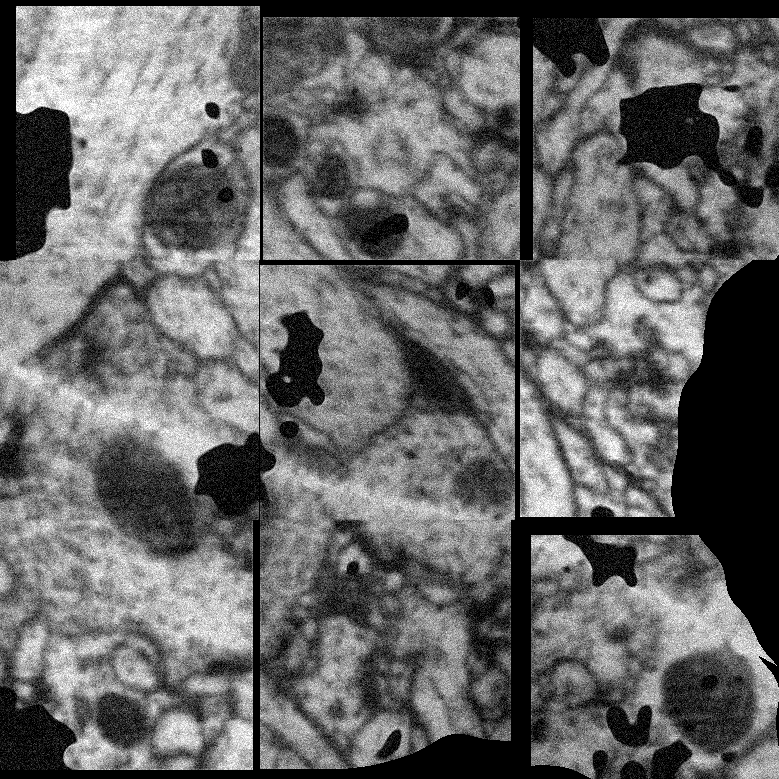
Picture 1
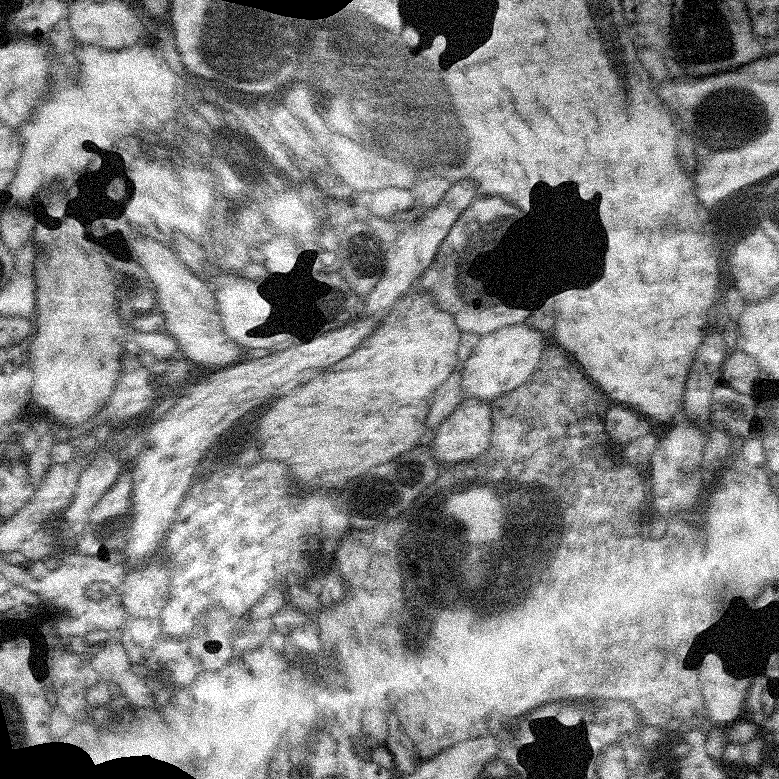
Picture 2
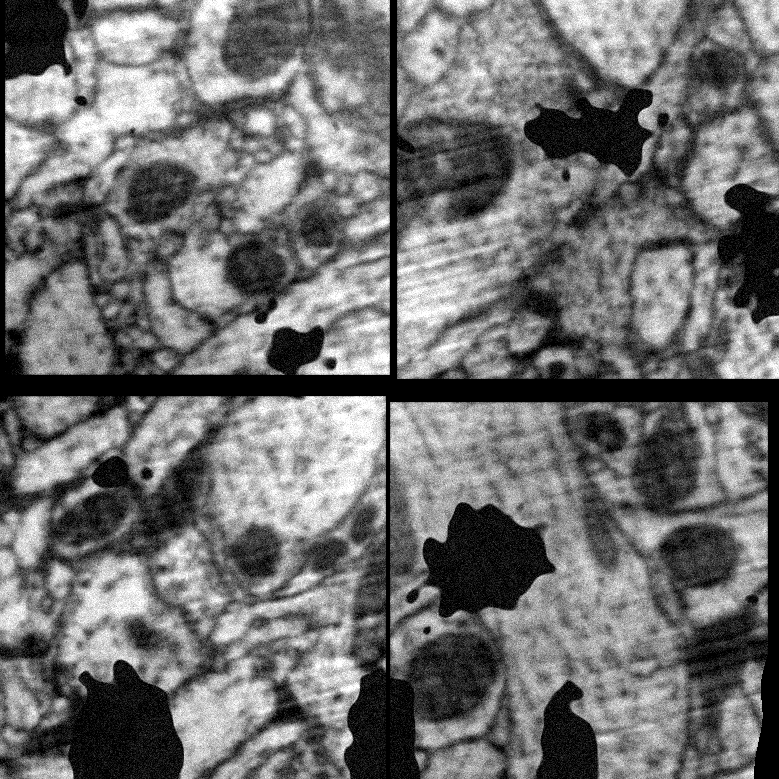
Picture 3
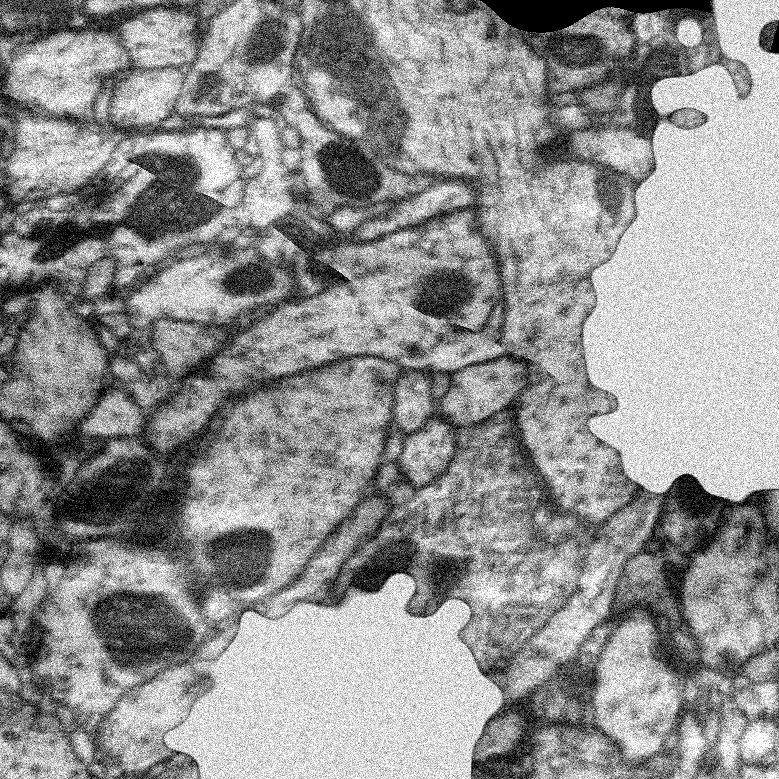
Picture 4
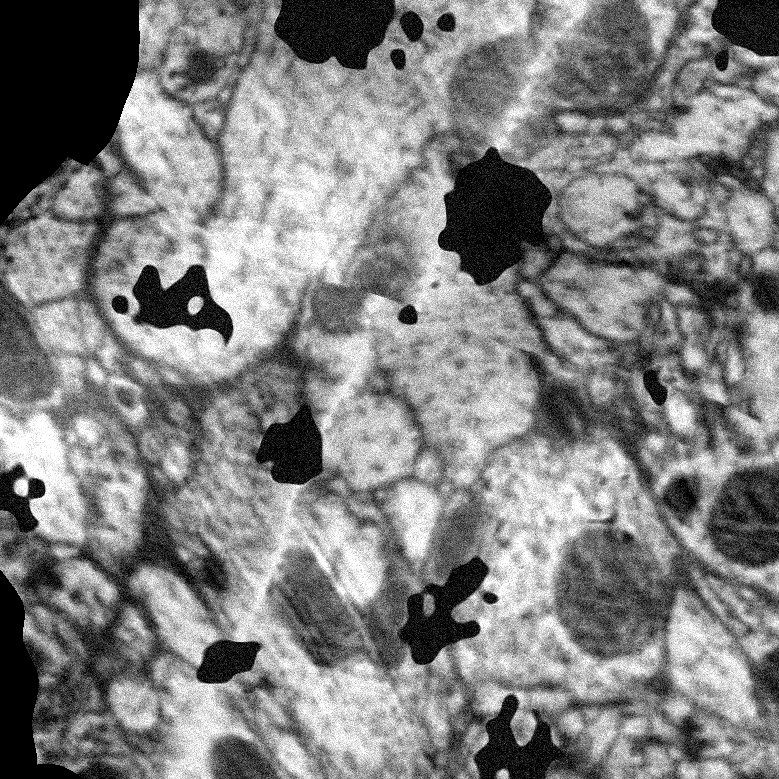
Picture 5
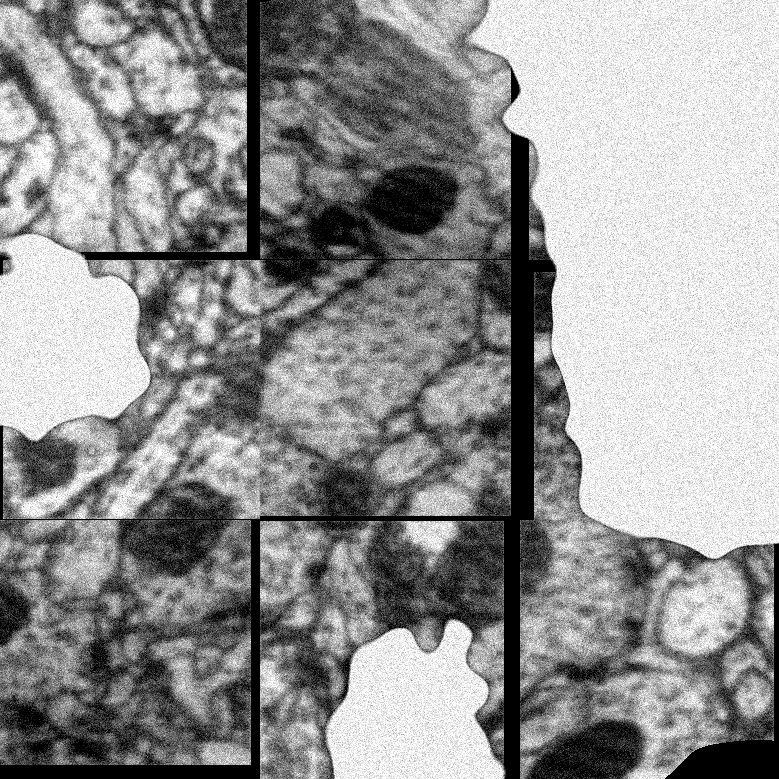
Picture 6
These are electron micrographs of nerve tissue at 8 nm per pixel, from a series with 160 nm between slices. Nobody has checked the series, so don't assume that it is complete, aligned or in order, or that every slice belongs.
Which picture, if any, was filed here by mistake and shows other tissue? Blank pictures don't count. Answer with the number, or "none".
none

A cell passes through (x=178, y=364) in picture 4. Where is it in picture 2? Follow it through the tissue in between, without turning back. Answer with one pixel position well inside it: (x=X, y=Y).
(x=188, y=301)

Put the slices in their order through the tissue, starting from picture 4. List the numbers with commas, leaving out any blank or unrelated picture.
4, 3, 2, 1, 6, 5

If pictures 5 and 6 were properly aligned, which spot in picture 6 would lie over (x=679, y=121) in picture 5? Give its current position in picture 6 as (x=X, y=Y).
(x=187, y=71)

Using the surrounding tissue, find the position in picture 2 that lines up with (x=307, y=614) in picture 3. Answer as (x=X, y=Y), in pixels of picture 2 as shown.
(x=350, y=565)

